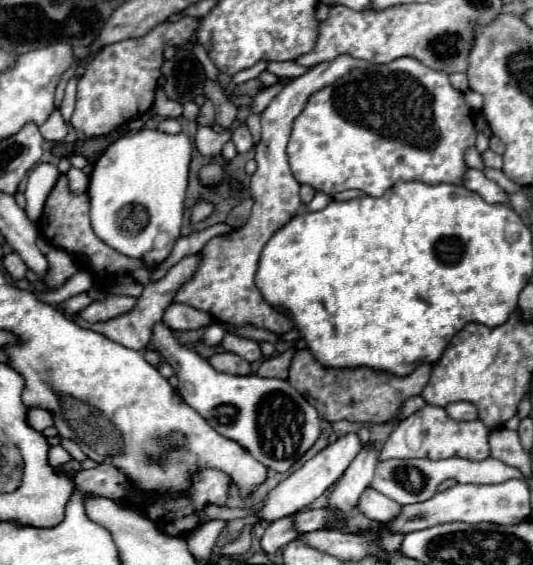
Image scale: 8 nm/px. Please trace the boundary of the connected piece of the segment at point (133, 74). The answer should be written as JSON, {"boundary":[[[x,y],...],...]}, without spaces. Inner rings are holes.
{"boundary":[[[186,16],[176,22],[162,22],[142,38],[130,38],[104,46],[94,56],[84,76],[78,80],[76,108],[70,118],[70,126],[76,132],[84,134],[86,138],[92,138],[92,136],[104,136],[114,128],[146,114],[154,104],[164,44],[174,44],[174,46],[186,44],[192,38],[196,26],[198,18]]]}

